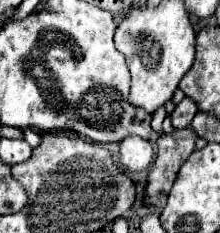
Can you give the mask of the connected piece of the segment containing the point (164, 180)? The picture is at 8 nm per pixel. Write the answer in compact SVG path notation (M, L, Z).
M192 126L184 130L174 130L172 134L160 134L156 162L152 164L144 188L144 200L148 204L156 206L158 210L164 210L166 196L176 180L176 174L184 160L188 160L188 156L192 154L196 140L198 136Z

